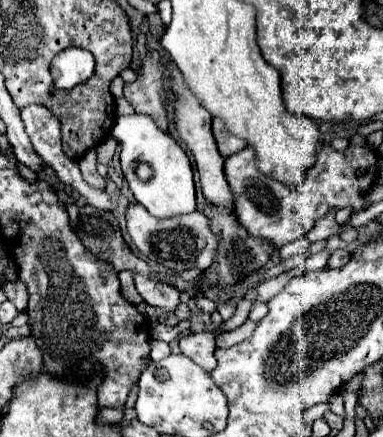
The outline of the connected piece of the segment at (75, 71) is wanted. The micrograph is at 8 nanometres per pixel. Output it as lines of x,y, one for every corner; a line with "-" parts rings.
69,48
57,54
57,58
53,58
51,76
57,88
71,90
73,86
89,80
93,76
93,68
95,60
93,54
89,54
89,50

